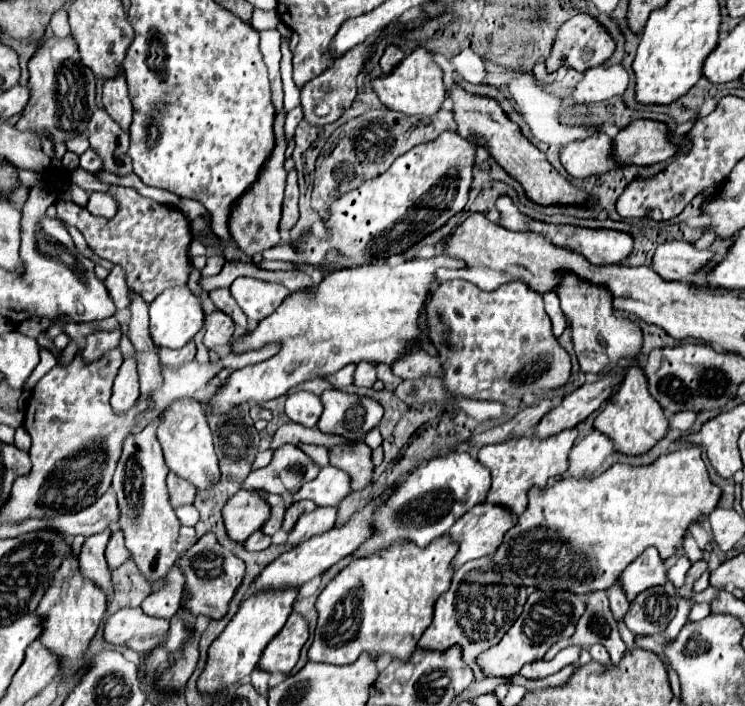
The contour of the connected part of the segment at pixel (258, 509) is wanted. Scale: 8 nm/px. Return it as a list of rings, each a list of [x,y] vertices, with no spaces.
[[[239,490],[223,506],[223,524],[227,536],[233,542],[245,542],[255,530],[259,530],[269,518],[269,506],[261,498],[261,492]]]

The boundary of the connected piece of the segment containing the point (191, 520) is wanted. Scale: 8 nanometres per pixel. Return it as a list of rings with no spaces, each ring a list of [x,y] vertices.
[[[193,504],[177,508],[175,514],[177,514],[177,518],[179,518],[179,522],[181,522],[183,526],[195,526],[197,520],[199,520],[199,512],[197,512],[197,508],[195,508]]]

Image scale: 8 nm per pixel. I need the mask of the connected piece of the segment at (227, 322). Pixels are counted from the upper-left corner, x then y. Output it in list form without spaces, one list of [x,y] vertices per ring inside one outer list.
[[[215,310],[207,316],[203,344],[207,346],[208,350],[214,350],[221,357],[226,356],[231,350],[230,343],[233,330],[235,330],[233,320],[227,314]]]

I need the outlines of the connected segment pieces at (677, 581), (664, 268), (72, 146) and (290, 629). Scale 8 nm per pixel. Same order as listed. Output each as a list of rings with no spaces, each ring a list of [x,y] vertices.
[[[681,556],[679,560],[677,560],[677,564],[673,564],[669,570],[667,570],[667,576],[669,576],[669,580],[673,582],[673,586],[679,590],[681,588],[681,584],[683,584],[683,580],[685,580],[685,574],[687,574],[687,570],[689,570],[689,560],[685,558],[685,556]]]
[[[673,240],[657,248],[653,270],[669,282],[687,282],[687,278],[699,272],[711,258],[711,250],[695,250],[689,242]]]
[[[81,134],[81,136],[77,136],[75,140],[69,140],[69,142],[65,142],[65,146],[67,146],[67,150],[69,152],[75,152],[75,154],[83,154],[87,148],[89,148],[89,140],[87,140],[87,136],[85,134]]]
[[[291,612],[283,630],[263,650],[259,668],[265,672],[289,674],[293,670],[293,666],[297,664],[301,648],[305,646],[307,638],[309,638],[307,620],[301,614]]]

